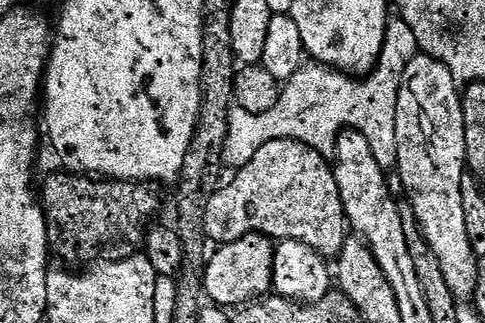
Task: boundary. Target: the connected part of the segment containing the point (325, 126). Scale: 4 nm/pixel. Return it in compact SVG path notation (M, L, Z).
M393 17L385 30L381 60L368 75L354 77L316 61L306 62L295 77L284 80L279 101L266 114L248 113L234 106L233 114L229 116L229 133L222 155L224 164L240 169L269 141L291 139L314 147L324 159L332 160L337 148L337 136L348 129L367 137L382 167L396 168L395 109L399 101L399 85L403 69L407 69L417 54L419 48L415 33L411 33L411 25L399 17Z

